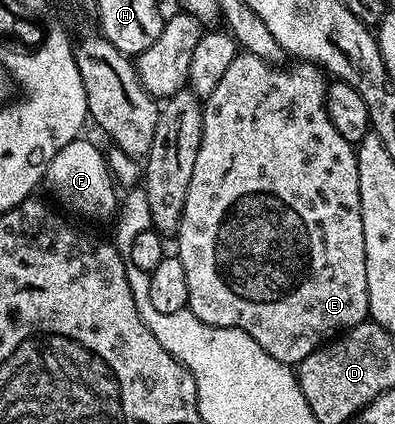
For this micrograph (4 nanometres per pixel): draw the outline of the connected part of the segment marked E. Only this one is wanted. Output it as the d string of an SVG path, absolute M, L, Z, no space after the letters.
M237 53L234 64L226 68L226 76L218 80L218 88L214 88L214 92L203 103L201 146L198 148L190 188L186 192L186 208L182 208L180 229L174 235L174 254L182 260L182 268L186 268L187 309L192 310L198 320L211 326L238 328L258 340L258 344L262 344L262 348L266 348L274 360L295 367L306 356L310 356L310 352L368 318L368 293L362 200L358 200L357 147L342 140L338 128L334 128L330 120L326 108L328 82L325 71L315 64L292 65L296 66L283 70L283 65L267 62L265 58Z

